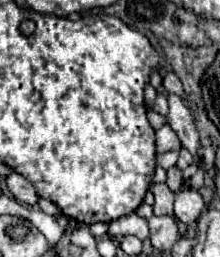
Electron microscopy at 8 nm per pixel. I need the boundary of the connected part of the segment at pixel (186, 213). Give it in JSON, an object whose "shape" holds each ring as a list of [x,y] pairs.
{"shape":[[[178,191],[176,193],[176,201],[174,201],[174,215],[182,221],[182,223],[194,223],[198,219],[198,215],[204,209],[204,201],[200,197],[198,191]]]}

